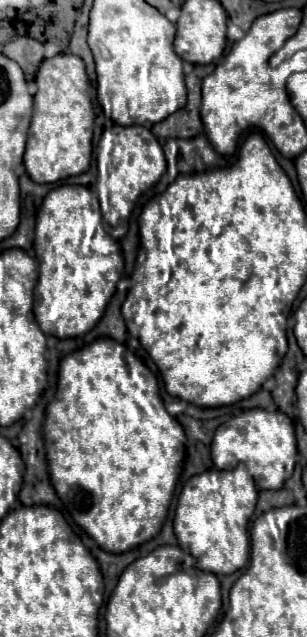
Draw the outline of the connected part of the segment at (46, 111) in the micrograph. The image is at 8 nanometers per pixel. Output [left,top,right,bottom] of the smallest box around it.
[24,54,94,184]

